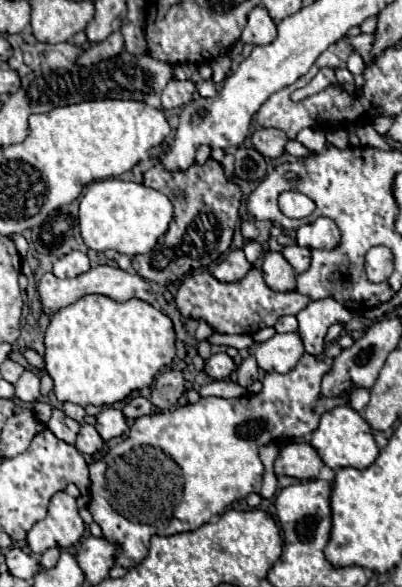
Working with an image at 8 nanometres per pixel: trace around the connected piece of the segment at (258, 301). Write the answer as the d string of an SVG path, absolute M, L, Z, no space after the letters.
M251 269L245 279L237 283L219 283L213 275L207 271L203 273L193 273L183 279L177 297L175 297L177 309L189 315L183 317L193 317L193 319L203 319L207 321L213 331L217 333L243 333L243 335L253 335L259 329L273 327L275 321L283 315L297 315L303 307L307 307L309 297L301 295L299 291L285 291L277 293L267 287L263 281L263 273L259 269Z

